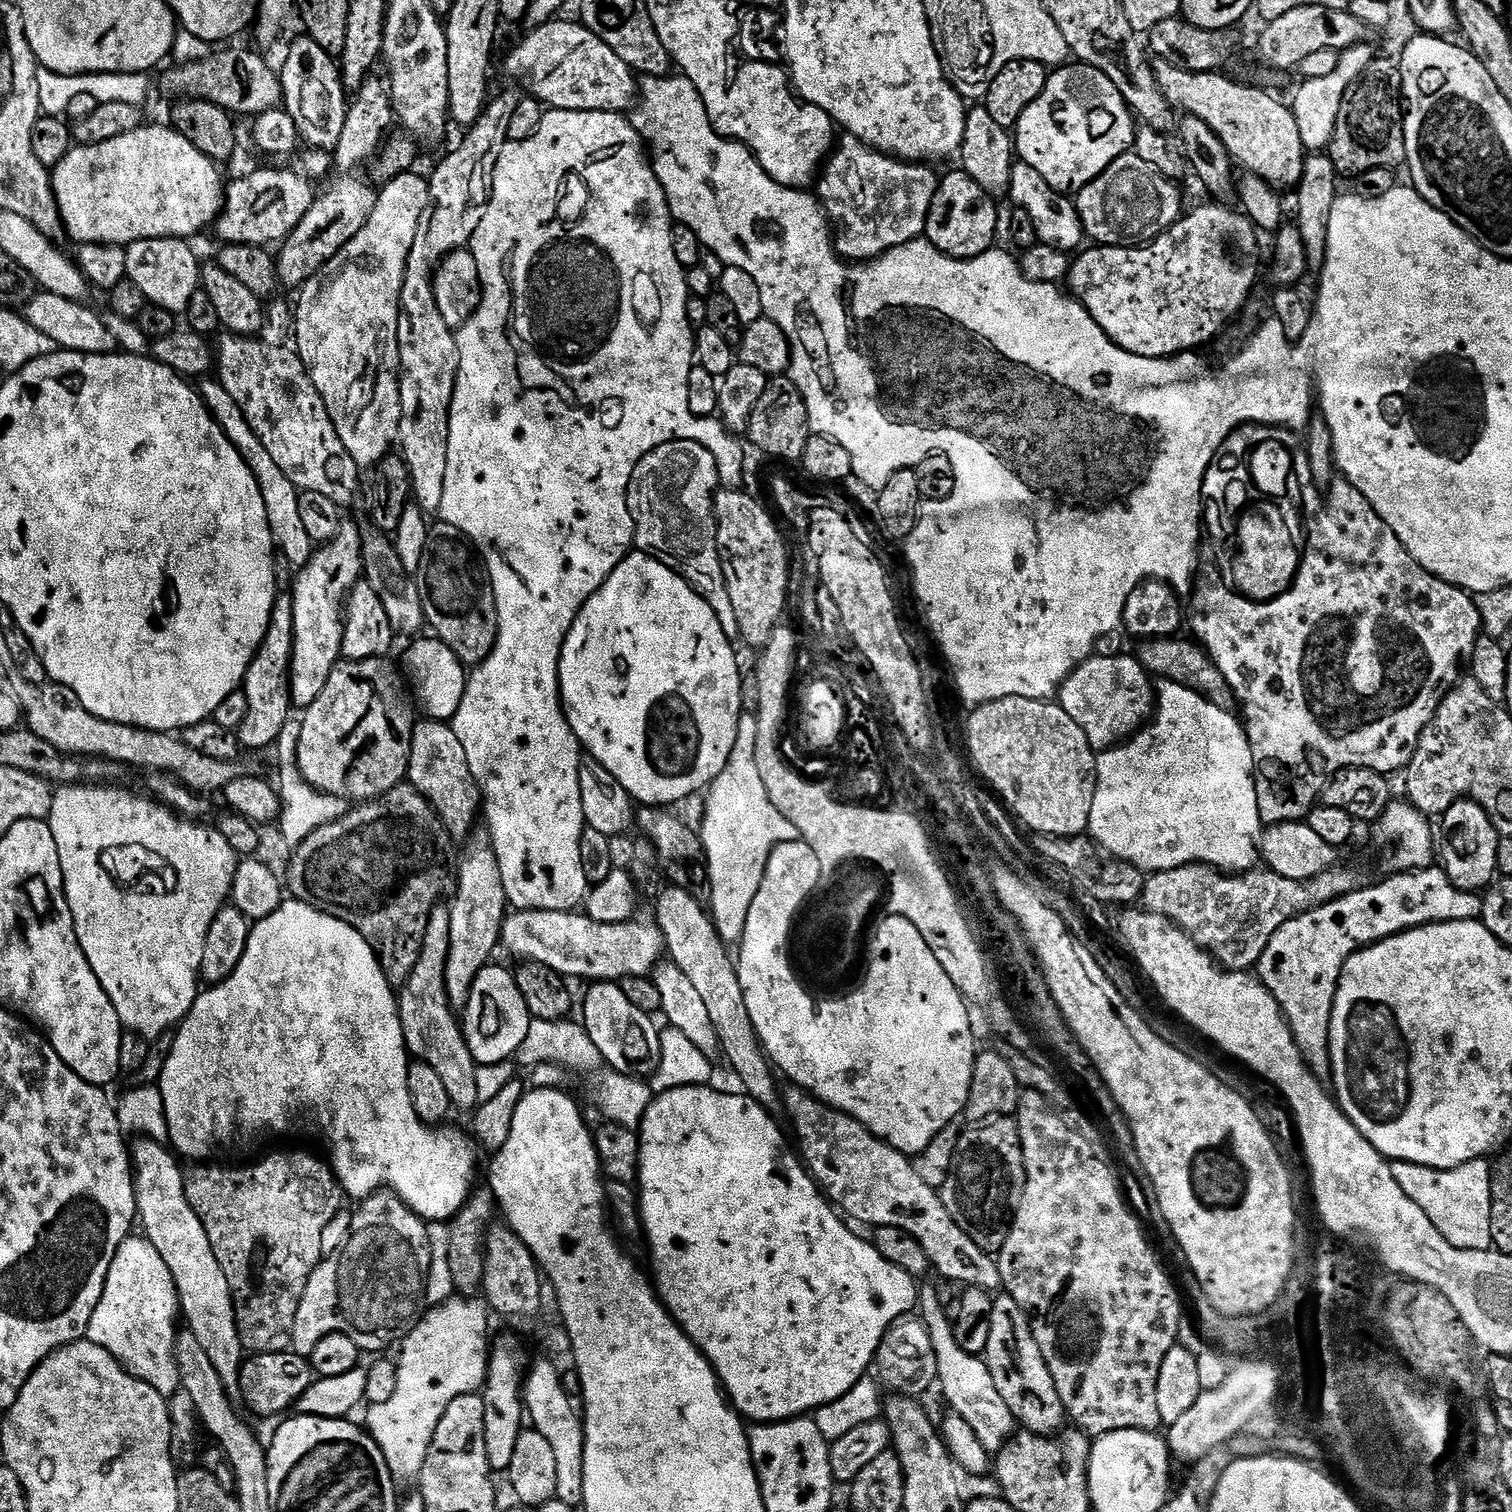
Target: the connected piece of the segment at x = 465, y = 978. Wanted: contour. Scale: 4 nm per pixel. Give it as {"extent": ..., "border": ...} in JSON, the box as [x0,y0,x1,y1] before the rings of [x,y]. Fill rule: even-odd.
{"extent":[446,826,508,1010],"border":[[[476,826],[466,837],[468,845],[456,872],[456,897],[448,908],[450,914],[450,954],[446,962],[446,990],[453,1009],[463,1010],[468,1004],[468,992],[474,978],[489,967],[492,951],[500,944],[500,927],[504,925],[508,899],[502,886],[502,870],[498,866],[492,834],[487,827]]]}

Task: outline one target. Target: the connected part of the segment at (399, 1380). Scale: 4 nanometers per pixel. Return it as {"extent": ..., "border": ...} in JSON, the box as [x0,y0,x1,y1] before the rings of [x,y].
{"extent":[366,1298,486,1481],"border":[[[449,1298],[444,1303],[429,1307],[427,1310],[413,1323],[412,1327],[409,1328],[407,1336],[404,1337],[402,1343],[399,1345],[400,1348],[400,1361],[395,1361],[394,1371],[396,1374],[396,1385],[394,1386],[394,1394],[390,1394],[390,1398],[386,1402],[381,1404],[373,1404],[367,1410],[368,1412],[368,1424],[366,1423],[366,1431],[371,1436],[372,1441],[380,1447],[382,1454],[386,1458],[388,1468],[391,1470],[393,1477],[400,1478],[405,1476],[406,1479],[415,1481],[420,1475],[422,1466],[426,1462],[426,1454],[428,1453],[428,1447],[434,1436],[434,1430],[446,1406],[450,1402],[454,1402],[454,1398],[459,1396],[470,1396],[481,1391],[482,1385],[486,1379],[486,1351],[484,1352],[484,1332],[480,1329],[480,1324],[476,1321],[476,1308],[471,1304],[471,1299],[468,1298]]]}

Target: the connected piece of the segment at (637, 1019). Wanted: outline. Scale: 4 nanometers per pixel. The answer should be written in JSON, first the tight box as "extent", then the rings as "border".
{"extent":[583,982,654,1073],"border":[[[592,982],[584,996],[583,1028],[590,1041],[598,1048],[603,1063],[613,1072],[631,1073],[648,1055],[653,1055],[654,1044],[648,1041],[648,1020],[644,1012],[623,992],[616,982]]]}

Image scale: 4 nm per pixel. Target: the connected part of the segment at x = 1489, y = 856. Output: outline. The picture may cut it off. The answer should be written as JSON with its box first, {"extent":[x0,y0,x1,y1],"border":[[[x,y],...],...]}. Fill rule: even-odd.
{"extent":[1434,798,1502,893],"border":[[[1461,798],[1441,812],[1434,824],[1434,844],[1438,849],[1438,864],[1450,882],[1463,892],[1479,893],[1497,879],[1496,851],[1502,837],[1492,825],[1480,804]]]}

